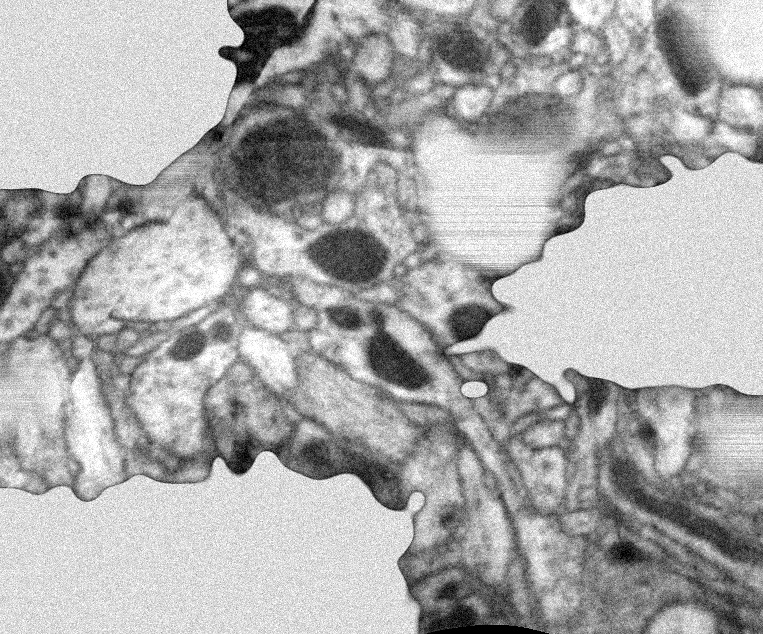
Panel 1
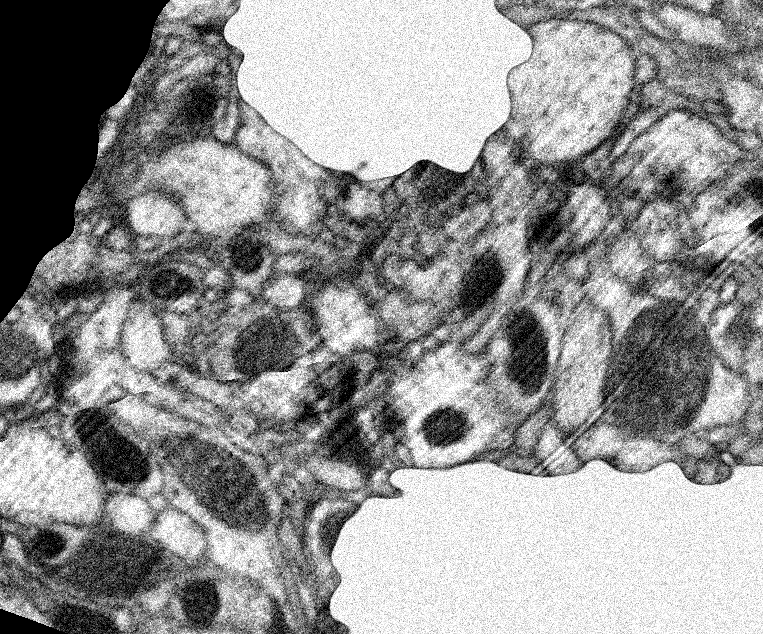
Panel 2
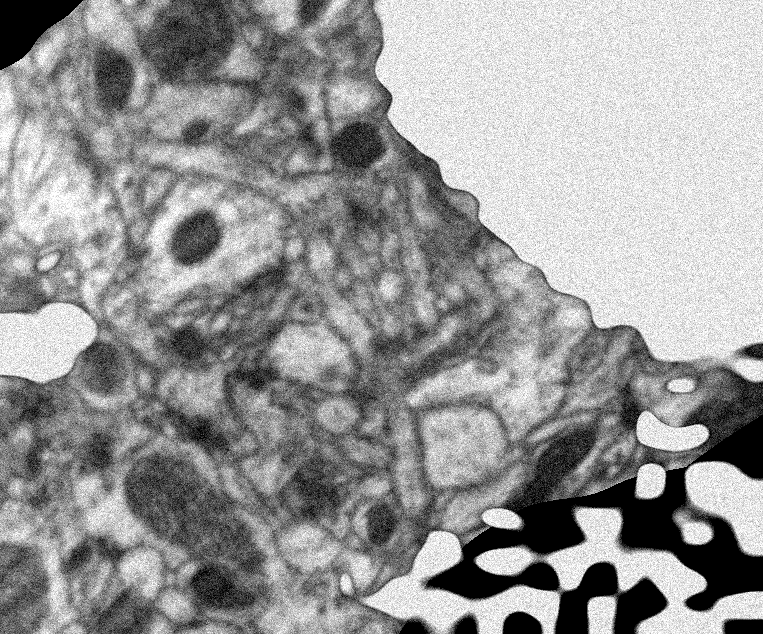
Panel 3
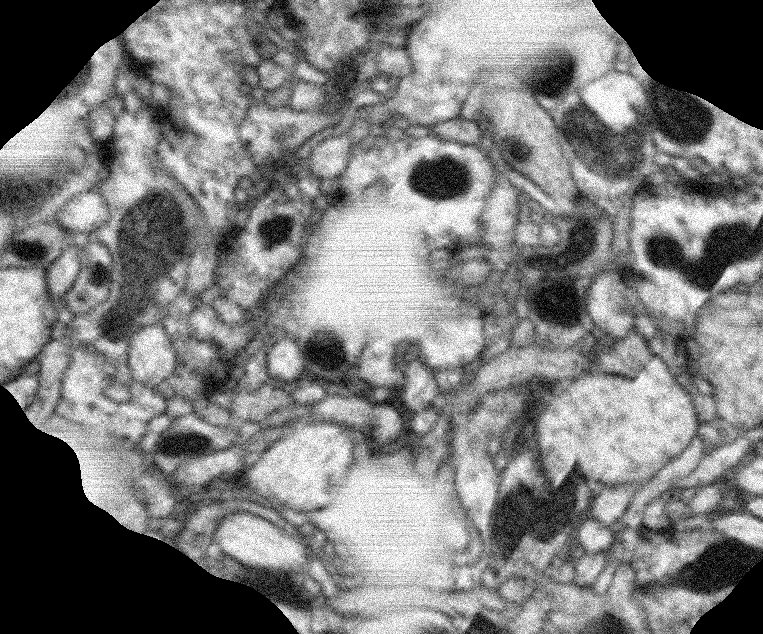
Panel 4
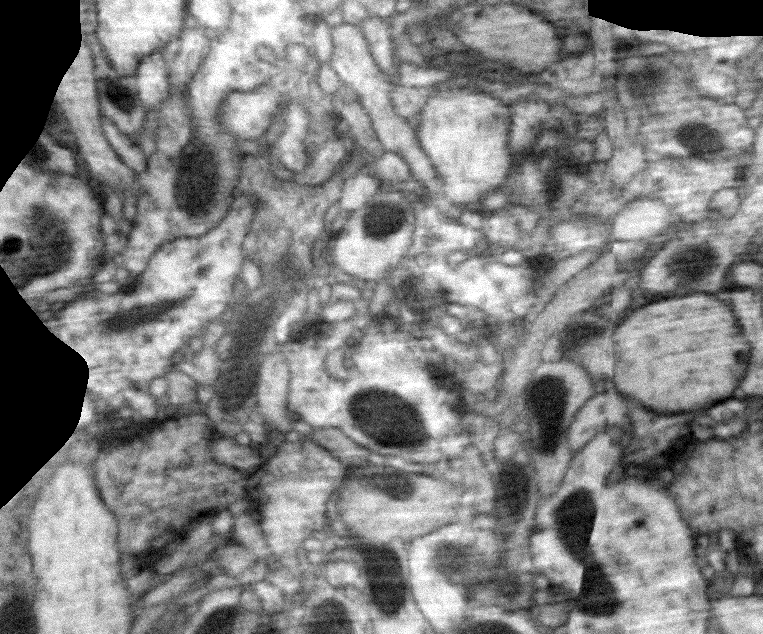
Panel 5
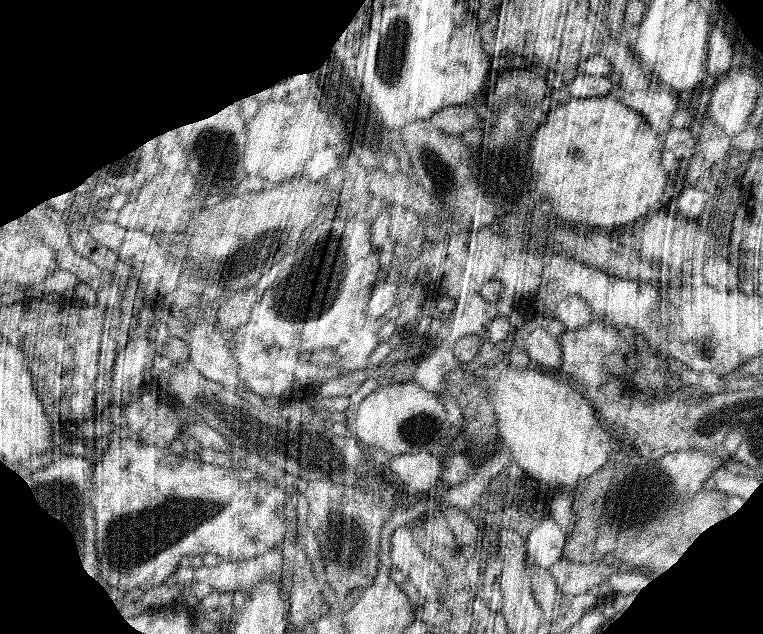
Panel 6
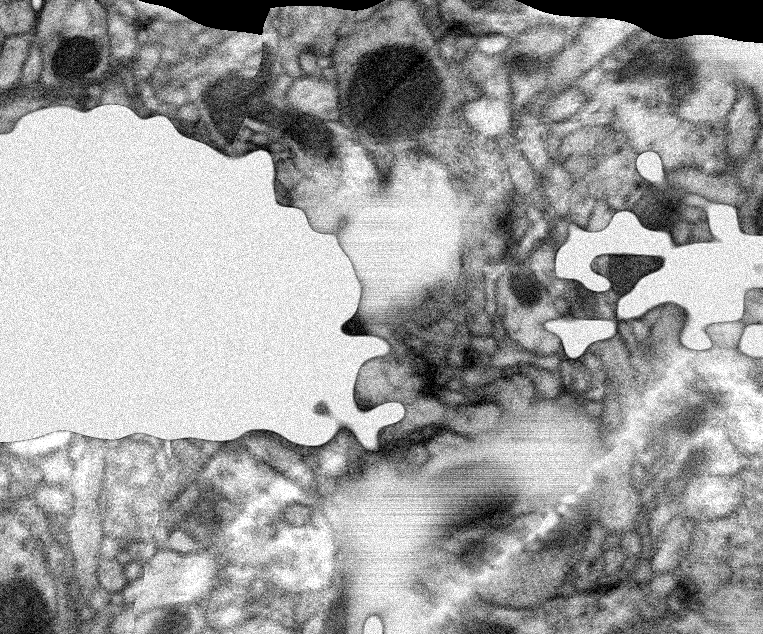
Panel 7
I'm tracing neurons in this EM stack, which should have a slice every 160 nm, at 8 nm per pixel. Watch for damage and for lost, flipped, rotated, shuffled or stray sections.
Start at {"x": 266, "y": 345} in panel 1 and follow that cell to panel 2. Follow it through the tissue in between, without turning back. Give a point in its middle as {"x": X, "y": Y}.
{"x": 660, "y": 381}

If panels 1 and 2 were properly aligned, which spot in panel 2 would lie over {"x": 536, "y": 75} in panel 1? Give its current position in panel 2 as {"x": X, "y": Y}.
{"x": 223, "y": 314}

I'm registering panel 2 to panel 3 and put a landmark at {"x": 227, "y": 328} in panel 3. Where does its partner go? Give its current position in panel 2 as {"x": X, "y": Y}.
{"x": 356, "y": 410}

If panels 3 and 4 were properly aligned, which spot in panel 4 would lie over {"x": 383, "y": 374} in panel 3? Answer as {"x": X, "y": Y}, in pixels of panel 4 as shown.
{"x": 343, "y": 393}

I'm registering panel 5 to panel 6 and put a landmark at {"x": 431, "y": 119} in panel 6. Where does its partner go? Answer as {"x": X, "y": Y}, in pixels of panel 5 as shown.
{"x": 571, "y": 448}

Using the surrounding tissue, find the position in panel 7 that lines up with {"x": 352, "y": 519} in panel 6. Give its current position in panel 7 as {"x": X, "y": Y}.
{"x": 616, "y": 274}

